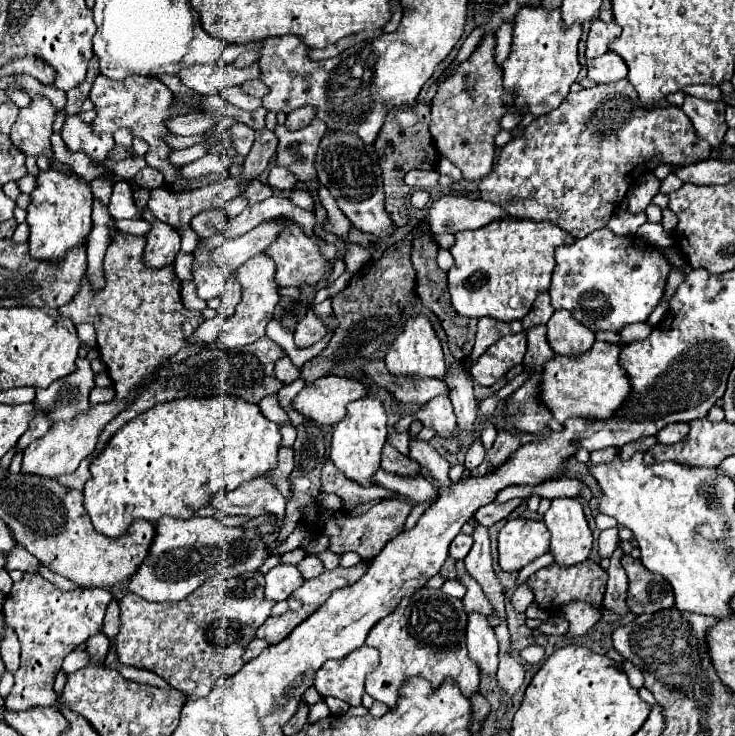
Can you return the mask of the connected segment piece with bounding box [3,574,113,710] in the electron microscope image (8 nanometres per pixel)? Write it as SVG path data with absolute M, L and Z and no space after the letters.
M25 574L21 582L13 584L11 592L5 596L3 616L5 624L19 636L21 666L15 672L15 684L5 698L7 708L25 710L31 706L53 706L57 702L53 680L61 670L63 658L89 636L101 632L101 620L111 598L113 594L101 588L63 592L41 574Z

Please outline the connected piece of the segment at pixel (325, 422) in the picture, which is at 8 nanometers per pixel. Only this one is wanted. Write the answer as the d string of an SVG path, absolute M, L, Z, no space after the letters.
M323 376L307 384L291 402L291 406L313 420L317 426L335 426L349 402L365 398L367 388L361 380L345 376Z

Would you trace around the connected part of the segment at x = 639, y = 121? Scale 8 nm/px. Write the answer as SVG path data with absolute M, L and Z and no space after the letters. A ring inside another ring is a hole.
M623 78L613 84L599 84L589 90L571 92L557 110L531 122L523 136L513 138L503 146L497 166L493 166L491 174L481 180L479 192L483 200L501 206L509 216L553 222L575 238L585 238L593 230L607 226L615 208L627 196L629 188L633 188L637 176L655 170L657 164L695 164L707 160L709 154L709 142L695 134L691 120L681 108L635 106L635 90L627 78Z

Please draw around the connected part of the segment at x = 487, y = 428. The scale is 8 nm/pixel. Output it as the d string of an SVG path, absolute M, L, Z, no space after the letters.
M489 420L481 422L481 442L485 444L485 448L491 448L493 442L495 442L495 438L497 438L495 426L493 426Z

